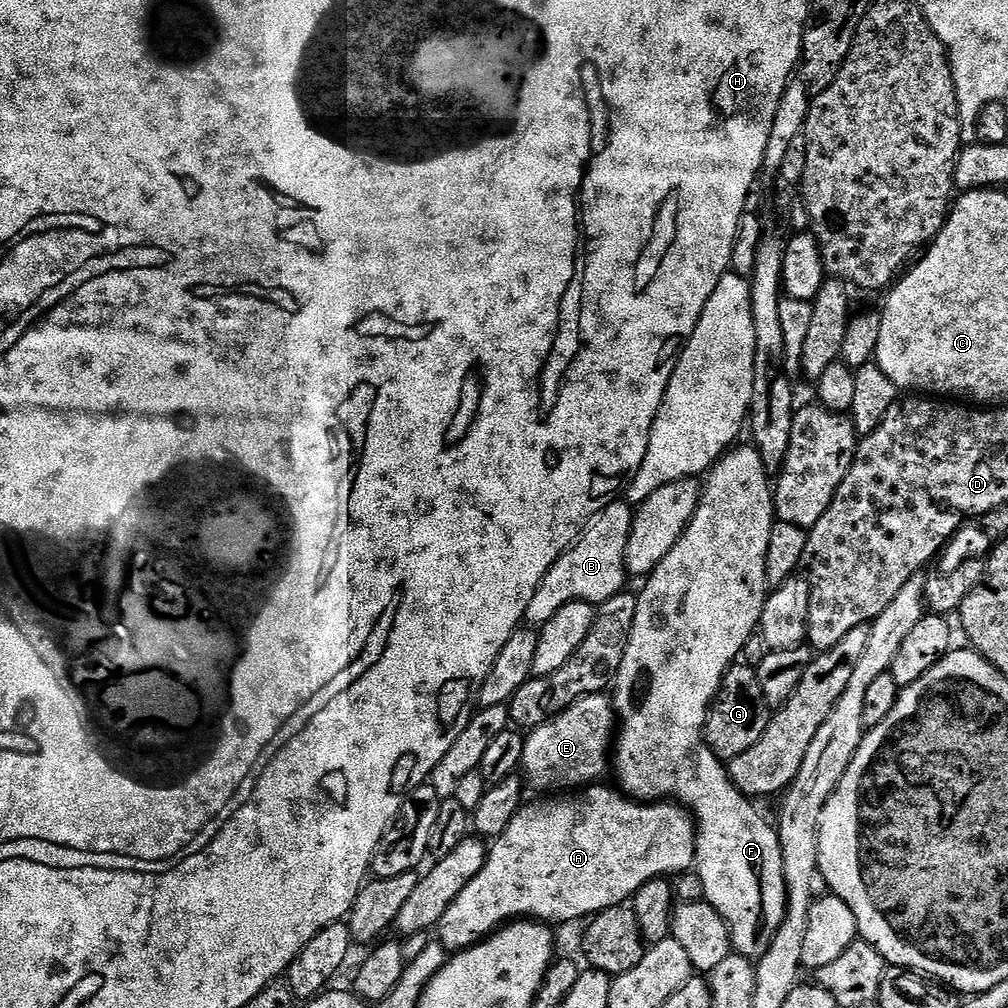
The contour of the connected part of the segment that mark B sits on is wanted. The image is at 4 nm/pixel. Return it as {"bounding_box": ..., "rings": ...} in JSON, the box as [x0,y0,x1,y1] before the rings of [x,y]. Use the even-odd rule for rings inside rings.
{"bounding_box":[524,502,634,626],"rings":[[[609,502],[594,519],[588,521],[588,527],[581,532],[580,539],[549,568],[540,585],[528,597],[528,608],[524,611],[527,623],[543,626],[572,600],[584,600],[593,606],[605,604],[625,587],[624,551],[634,512],[627,503],[616,503]]]}

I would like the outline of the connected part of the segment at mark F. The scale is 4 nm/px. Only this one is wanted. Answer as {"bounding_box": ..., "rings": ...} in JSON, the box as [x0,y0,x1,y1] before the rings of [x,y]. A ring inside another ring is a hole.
{"bounding_box":[614,447,788,962],"rings":[[[733,447],[724,453],[706,473],[700,493],[700,504],[696,507],[696,513],[688,523],[688,529],[682,534],[680,541],[662,558],[662,562],[655,568],[652,575],[643,581],[644,589],[636,596],[636,613],[632,629],[628,635],[628,645],[622,658],[622,666],[616,672],[614,689],[614,716],[618,721],[618,731],[614,736],[614,772],[616,768],[616,780],[619,791],[623,795],[641,802],[675,802],[683,806],[690,813],[696,830],[696,862],[694,872],[700,875],[700,884],[704,887],[703,899],[718,910],[718,914],[726,922],[728,932],[732,936],[732,947],[737,953],[747,956],[755,962],[766,954],[774,934],[779,930],[784,921],[784,909],[788,902],[786,886],[784,885],[784,867],[782,866],[782,846],[780,845],[780,833],[775,827],[772,828],[760,817],[760,812],[755,808],[753,801],[744,793],[740,792],[732,784],[728,777],[725,765],[719,760],[704,742],[704,720],[708,716],[708,710],[712,707],[712,699],[720,688],[720,683],[725,672],[737,663],[740,651],[744,643],[759,629],[760,615],[764,609],[766,599],[766,550],[770,546],[770,530],[774,523],[774,492],[770,487],[770,470],[762,462],[762,458],[756,452],[755,447],[748,448]]]}

